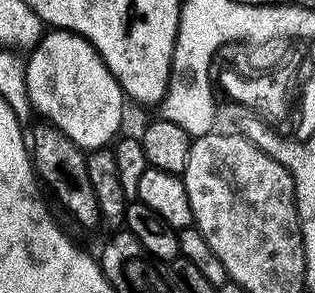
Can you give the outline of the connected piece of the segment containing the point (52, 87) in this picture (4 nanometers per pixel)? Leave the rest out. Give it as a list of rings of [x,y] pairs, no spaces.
[[[59,29],[45,32],[27,54],[25,79],[33,110],[59,128],[73,146],[101,150],[120,133],[126,96],[92,43],[80,35]]]

